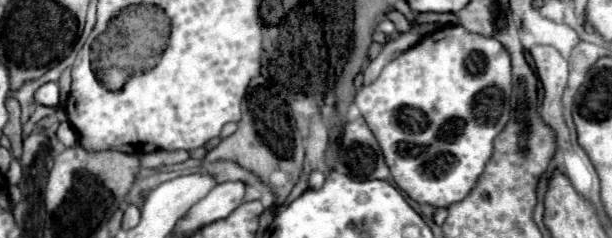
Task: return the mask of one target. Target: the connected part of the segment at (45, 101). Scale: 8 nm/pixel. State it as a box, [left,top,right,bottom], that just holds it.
[35,82,59,108]

